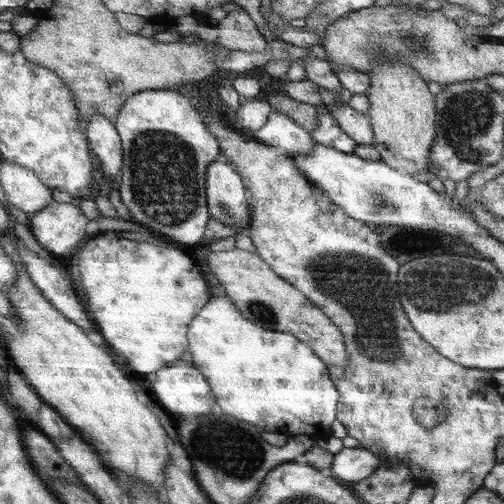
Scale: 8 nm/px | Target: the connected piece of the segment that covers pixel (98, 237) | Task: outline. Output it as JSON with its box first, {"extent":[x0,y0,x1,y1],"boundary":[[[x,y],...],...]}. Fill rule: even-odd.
{"extent":[72,231,210,374],"boundary":[[[99,231],[82,247],[72,256],[80,272],[82,290],[88,296],[84,298],[84,309],[98,326],[99,338],[116,348],[132,370],[142,374],[180,360],[180,354],[190,344],[186,326],[210,298],[201,268],[188,253]]]}

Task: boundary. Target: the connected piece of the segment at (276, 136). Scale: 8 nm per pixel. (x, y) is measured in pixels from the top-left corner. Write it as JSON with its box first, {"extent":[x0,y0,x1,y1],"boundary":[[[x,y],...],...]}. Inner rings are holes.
{"extent":[254,111,313,156],"boundary":[[[272,111],[263,128],[254,133],[260,143],[275,147],[288,156],[305,156],[313,148],[313,138],[295,120],[278,111]]]}

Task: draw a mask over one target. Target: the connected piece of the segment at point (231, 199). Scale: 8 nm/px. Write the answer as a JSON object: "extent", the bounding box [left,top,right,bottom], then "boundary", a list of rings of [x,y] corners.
{"extent":[207,159,250,232],"boundary":[[[219,159],[207,169],[207,196],[208,206],[211,209],[213,218],[222,222],[227,231],[236,228],[234,232],[239,232],[242,224],[250,223],[250,207],[248,207],[248,192],[242,176],[232,165]]]}

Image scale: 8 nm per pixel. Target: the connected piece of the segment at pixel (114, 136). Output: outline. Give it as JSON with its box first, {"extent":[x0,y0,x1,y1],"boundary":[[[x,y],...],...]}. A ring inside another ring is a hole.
{"extent":[85,114,123,189],"boundary":[[[92,114],[90,122],[85,124],[85,130],[91,152],[102,161],[100,170],[108,179],[114,179],[112,187],[118,189],[123,149],[114,124],[99,114]]]}

